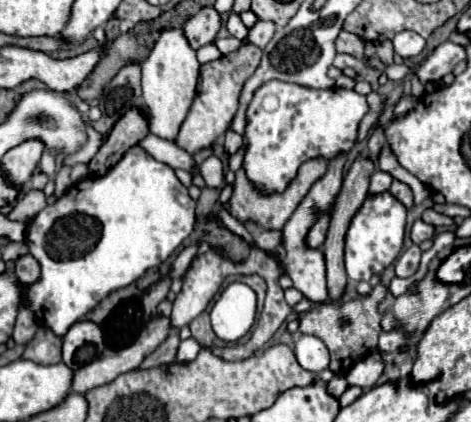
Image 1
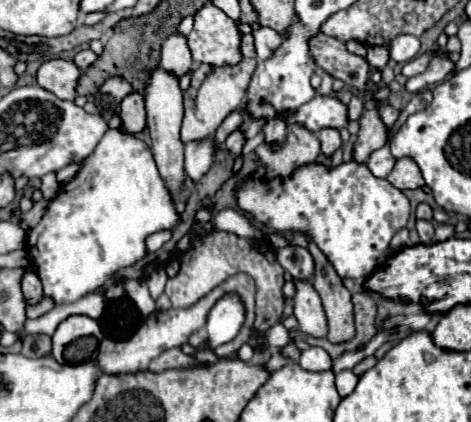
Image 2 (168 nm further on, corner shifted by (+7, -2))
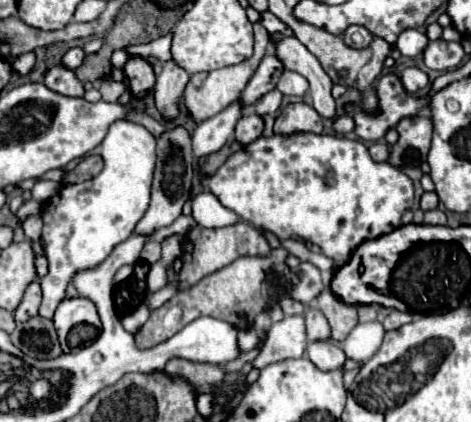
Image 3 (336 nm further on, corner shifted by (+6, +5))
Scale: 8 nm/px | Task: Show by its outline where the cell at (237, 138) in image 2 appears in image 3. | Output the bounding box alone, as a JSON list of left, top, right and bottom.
[235,113,263,145]

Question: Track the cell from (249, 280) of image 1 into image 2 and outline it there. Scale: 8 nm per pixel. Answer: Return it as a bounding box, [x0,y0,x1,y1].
[96,274,256,374]

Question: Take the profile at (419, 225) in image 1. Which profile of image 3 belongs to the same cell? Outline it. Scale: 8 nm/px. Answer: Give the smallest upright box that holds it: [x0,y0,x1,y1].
[425,209,447,225]

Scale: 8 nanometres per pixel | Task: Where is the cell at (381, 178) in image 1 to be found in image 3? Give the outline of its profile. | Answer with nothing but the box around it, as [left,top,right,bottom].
[369,143,389,161]

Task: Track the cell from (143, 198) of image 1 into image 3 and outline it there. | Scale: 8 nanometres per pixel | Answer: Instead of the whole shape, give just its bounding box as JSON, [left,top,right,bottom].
[39,121,155,317]

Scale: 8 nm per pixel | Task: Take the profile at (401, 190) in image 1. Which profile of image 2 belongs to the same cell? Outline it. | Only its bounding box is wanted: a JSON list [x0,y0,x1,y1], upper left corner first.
[388,158,424,190]

